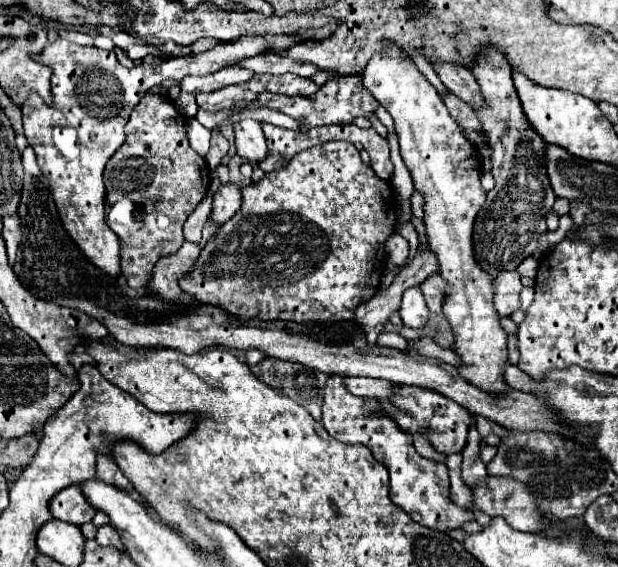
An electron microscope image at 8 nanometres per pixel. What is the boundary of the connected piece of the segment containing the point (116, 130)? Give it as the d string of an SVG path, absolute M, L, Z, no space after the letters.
M331 20L325 26L303 28L297 34L287 36L241 36L235 42L217 44L215 48L201 54L169 58L165 62L153 64L137 64L135 68L121 66L113 50L79 46L63 38L49 42L39 54L33 54L37 62L53 70L53 102L45 104L37 92L31 92L21 108L23 130L29 146L35 150L41 172L49 178L61 222L69 236L79 244L81 252L85 252L85 256L103 272L109 272L111 276L119 274L119 240L105 224L103 170L107 160L125 140L123 128L131 110L153 86L159 86L165 80L181 82L185 76L205 76L269 50L287 50L309 40L327 40L337 30L337 26L339 20Z

